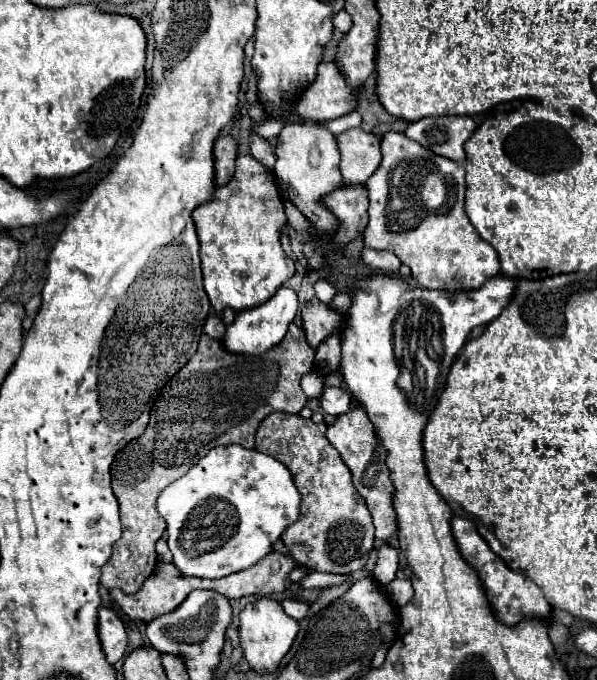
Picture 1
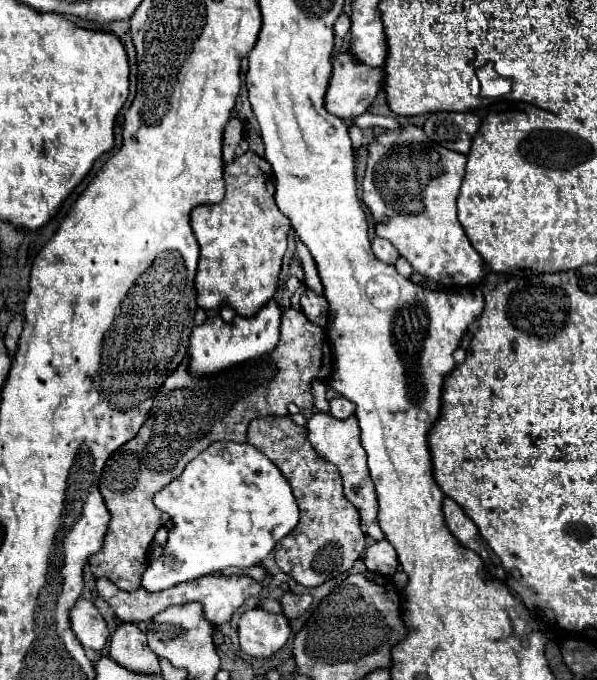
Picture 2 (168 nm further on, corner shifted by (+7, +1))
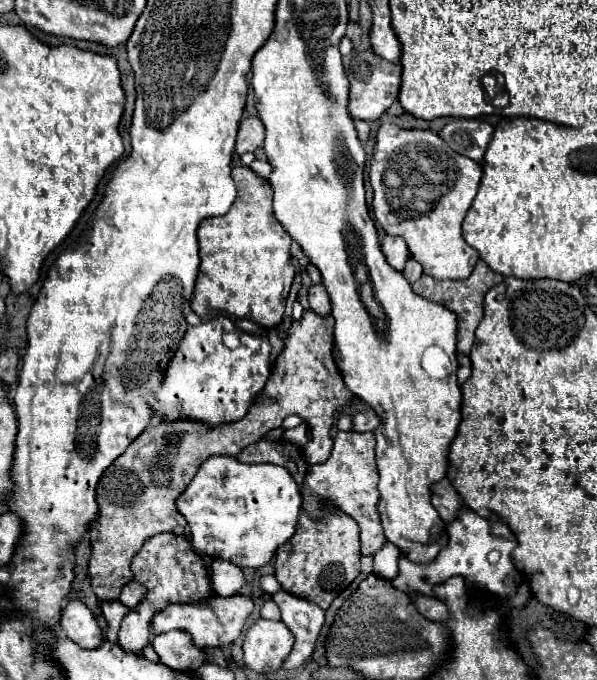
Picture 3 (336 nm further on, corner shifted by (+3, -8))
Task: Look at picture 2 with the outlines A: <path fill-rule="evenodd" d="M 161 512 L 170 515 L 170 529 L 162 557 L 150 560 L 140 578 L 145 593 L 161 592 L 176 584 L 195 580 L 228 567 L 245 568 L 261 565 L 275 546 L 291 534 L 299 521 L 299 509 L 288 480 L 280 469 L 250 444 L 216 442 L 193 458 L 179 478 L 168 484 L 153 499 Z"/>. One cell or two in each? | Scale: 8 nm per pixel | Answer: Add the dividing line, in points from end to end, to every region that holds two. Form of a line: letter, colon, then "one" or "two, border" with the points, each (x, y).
A: one

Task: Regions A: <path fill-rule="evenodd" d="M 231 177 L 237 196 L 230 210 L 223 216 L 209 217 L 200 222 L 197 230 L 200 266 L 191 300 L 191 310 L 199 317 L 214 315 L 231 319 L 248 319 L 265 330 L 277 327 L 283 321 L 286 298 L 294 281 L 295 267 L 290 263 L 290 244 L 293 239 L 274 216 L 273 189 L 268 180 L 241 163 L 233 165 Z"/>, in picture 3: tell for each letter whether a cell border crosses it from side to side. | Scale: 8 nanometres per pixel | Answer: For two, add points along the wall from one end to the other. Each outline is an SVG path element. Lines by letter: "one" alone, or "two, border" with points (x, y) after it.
A: one

